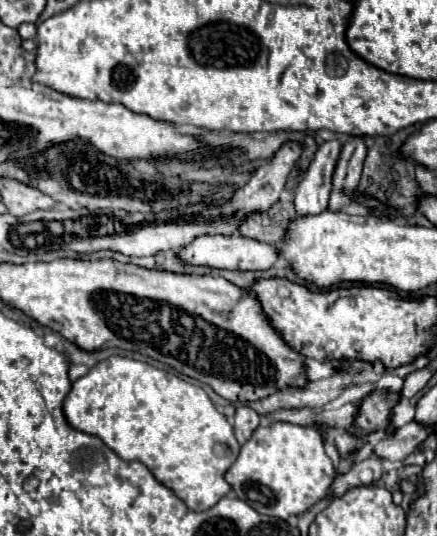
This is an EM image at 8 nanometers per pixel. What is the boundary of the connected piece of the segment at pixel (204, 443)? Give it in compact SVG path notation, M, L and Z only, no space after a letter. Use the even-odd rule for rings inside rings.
M111 356L71 384L63 402L69 426L101 438L119 458L143 462L189 510L203 512L231 490L225 472L239 456L239 442L203 388L147 362Z

